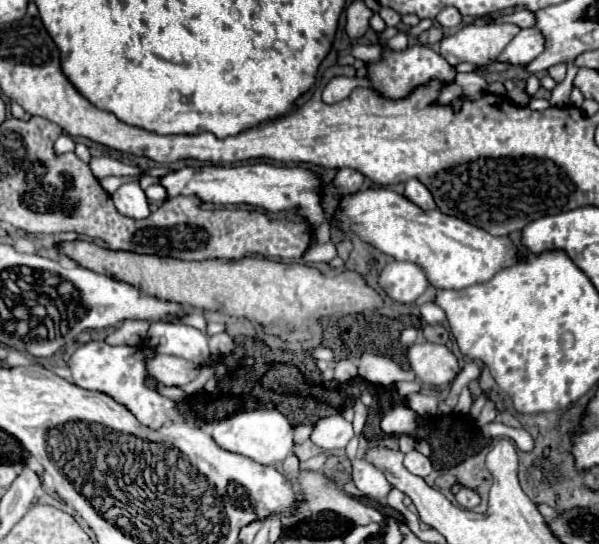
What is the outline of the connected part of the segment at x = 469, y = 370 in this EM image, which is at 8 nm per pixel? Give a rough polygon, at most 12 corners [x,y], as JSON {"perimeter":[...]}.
{"perimeter":[[469,361],[451,387],[459,391],[479,377],[479,367]]}

